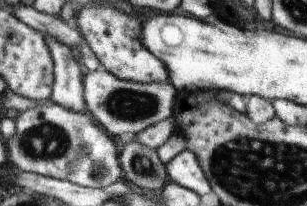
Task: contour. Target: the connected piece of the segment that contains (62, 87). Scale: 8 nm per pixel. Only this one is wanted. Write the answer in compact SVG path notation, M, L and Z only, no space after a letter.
M49 35L44 37L45 43L49 45L53 65L50 103L63 107L65 111L87 113L78 61L73 59L71 49L65 45L65 42L57 43L55 37L49 37Z

